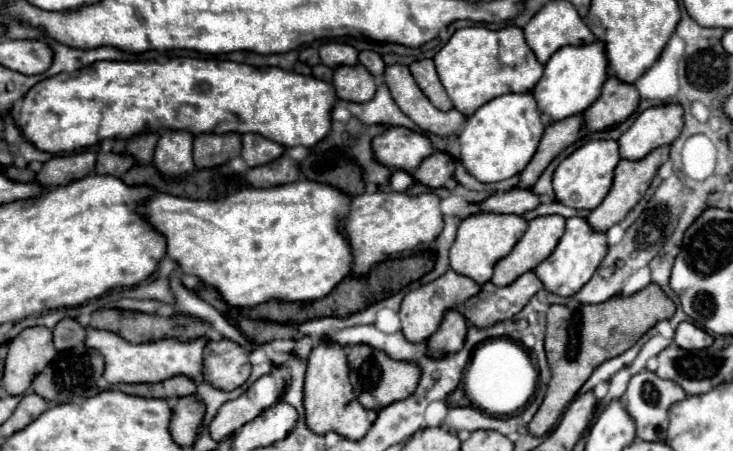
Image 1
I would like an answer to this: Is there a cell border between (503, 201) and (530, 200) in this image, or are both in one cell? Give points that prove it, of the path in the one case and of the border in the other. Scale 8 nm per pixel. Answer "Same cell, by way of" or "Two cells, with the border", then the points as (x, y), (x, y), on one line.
Same cell, by way of (516, 196)

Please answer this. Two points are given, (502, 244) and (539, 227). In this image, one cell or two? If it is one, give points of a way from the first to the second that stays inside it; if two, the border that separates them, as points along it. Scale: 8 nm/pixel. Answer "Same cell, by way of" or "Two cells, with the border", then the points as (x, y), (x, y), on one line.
Two cells, with the border (491, 281), (494, 266), (498, 263), (498, 260), (501, 260), (512, 251), (516, 242), (520, 240), (522, 234), (526, 231), (527, 221)

